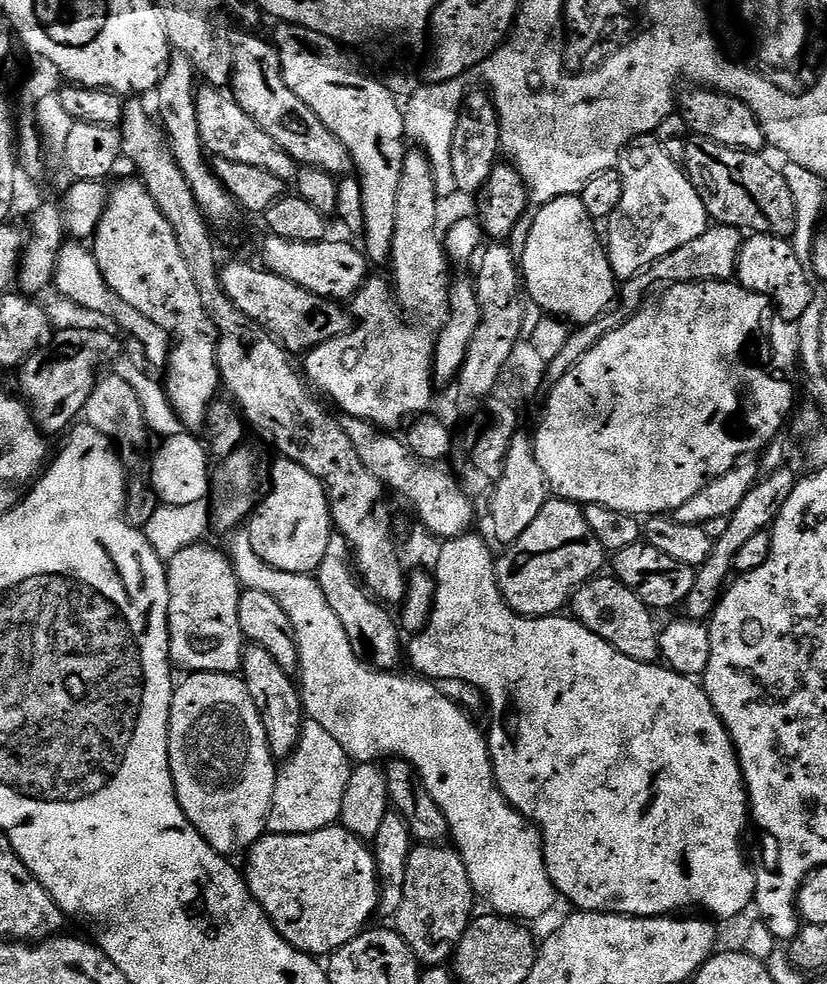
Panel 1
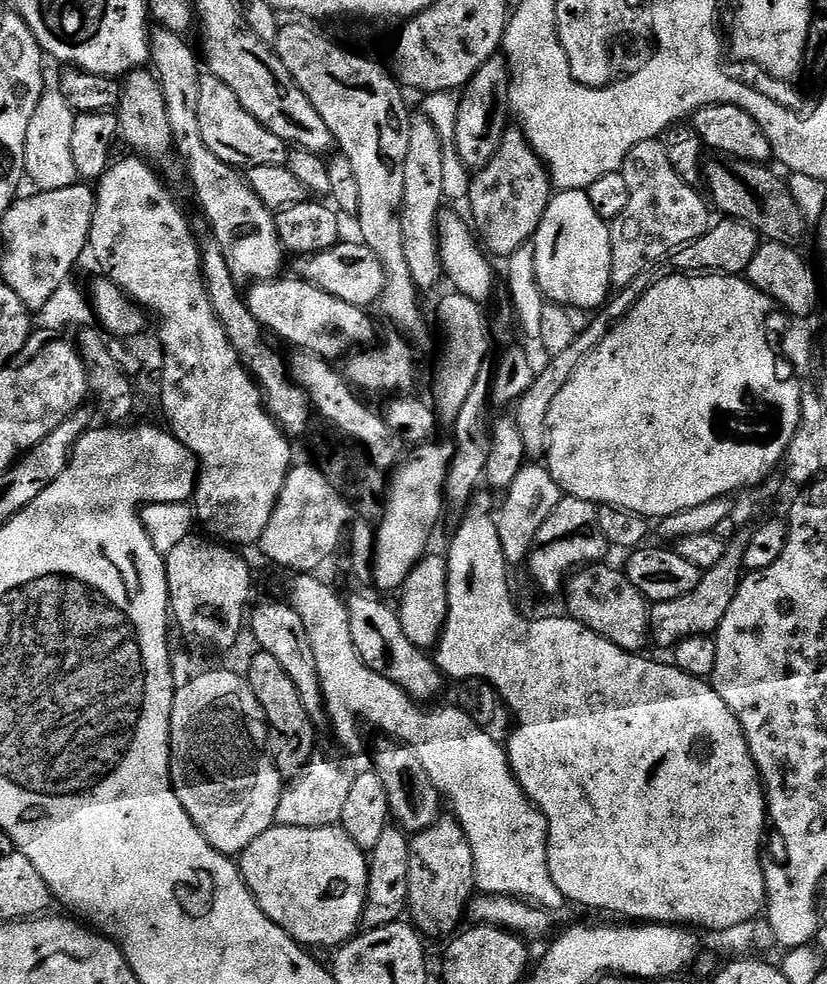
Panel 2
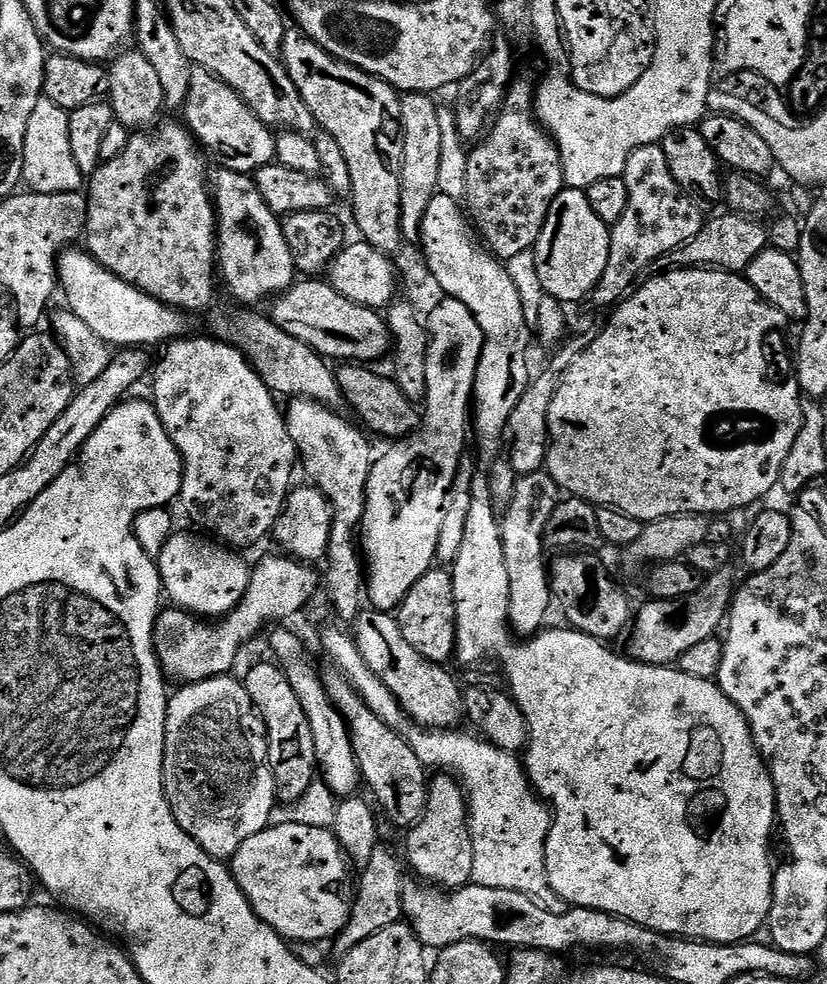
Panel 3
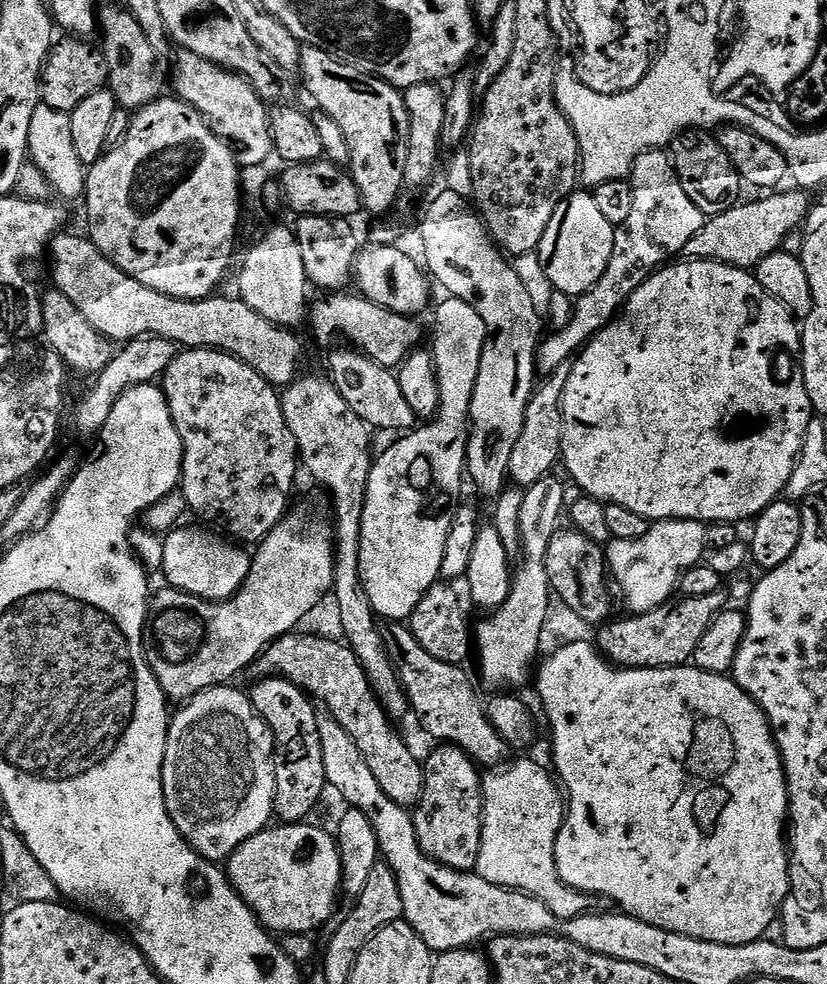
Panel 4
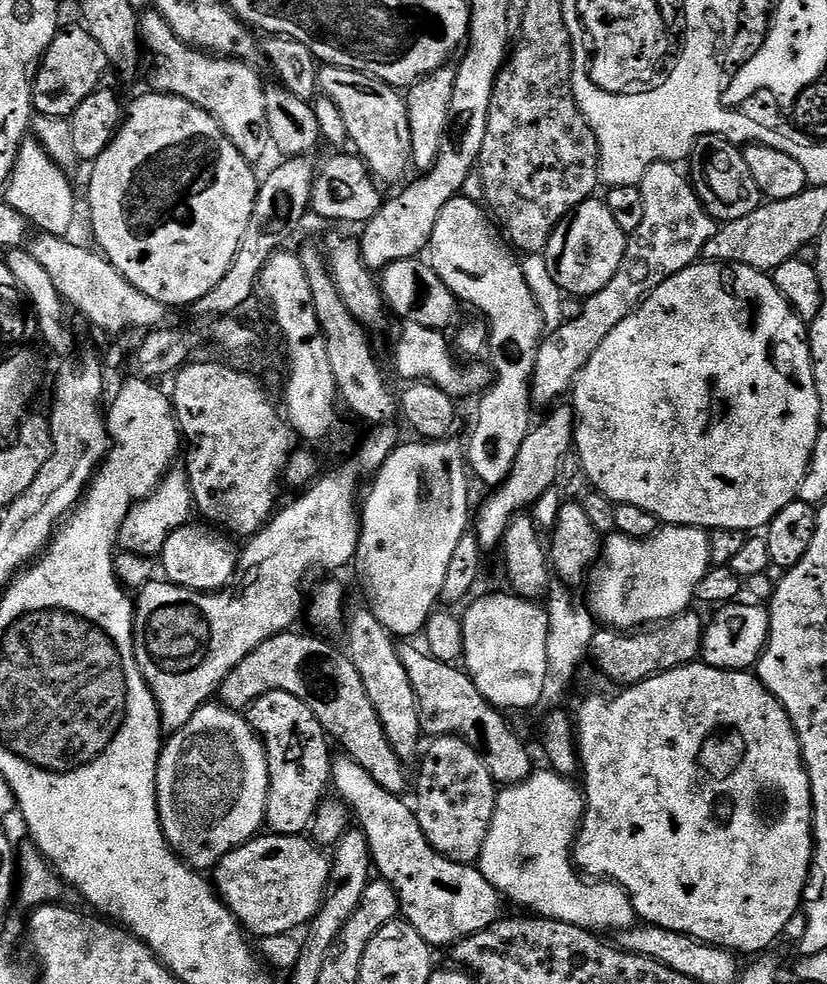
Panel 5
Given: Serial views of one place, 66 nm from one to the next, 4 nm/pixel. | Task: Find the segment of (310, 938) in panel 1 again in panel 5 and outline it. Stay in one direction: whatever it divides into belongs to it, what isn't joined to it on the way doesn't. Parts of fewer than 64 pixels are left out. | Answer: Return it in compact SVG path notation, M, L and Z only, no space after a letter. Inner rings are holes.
M264 835L223 856L214 869L214 887L220 899L256 938L292 934L311 922L324 901L330 867L329 857L303 835Z

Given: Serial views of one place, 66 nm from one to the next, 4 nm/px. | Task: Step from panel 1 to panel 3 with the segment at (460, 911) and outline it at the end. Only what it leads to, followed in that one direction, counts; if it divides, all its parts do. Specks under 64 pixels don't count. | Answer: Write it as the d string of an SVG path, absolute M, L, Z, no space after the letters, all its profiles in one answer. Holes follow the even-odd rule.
M436 774L431 777L426 810L420 821L412 825L407 836L406 864L424 879L421 881L445 890L455 890L473 883L474 842L468 825L468 798L464 785L455 775Z

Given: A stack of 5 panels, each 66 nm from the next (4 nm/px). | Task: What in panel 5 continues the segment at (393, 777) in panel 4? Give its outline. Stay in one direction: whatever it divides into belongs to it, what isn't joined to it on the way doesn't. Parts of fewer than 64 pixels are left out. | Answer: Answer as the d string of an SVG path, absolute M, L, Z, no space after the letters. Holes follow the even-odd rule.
M296 631L279 632L266 642L262 642L262 646L250 650L250 654L246 654L246 658L242 658L242 662L238 662L238 666L234 666L234 670L230 670L230 674L220 684L219 703L226 708L232 708L235 712L243 713L245 710L251 709L255 700L271 692L294 694L294 698L298 698L303 704L310 706L314 718L318 718L325 733L335 743L337 740L344 747L341 749L356 760L358 766L365 768L370 774L370 778L374 778L374 782L378 782L378 786L382 786L382 790L395 794L403 793L403 788L407 784L409 787L410 784L410 776L408 780L407 774L404 773L405 761L401 760L399 754L390 746L382 722L370 702L370 694L366 694L366 686L362 686L362 674L358 674L347 651L340 649L339 652L334 645L327 644L326 641L319 640L316 636L303 636L302 633Z

